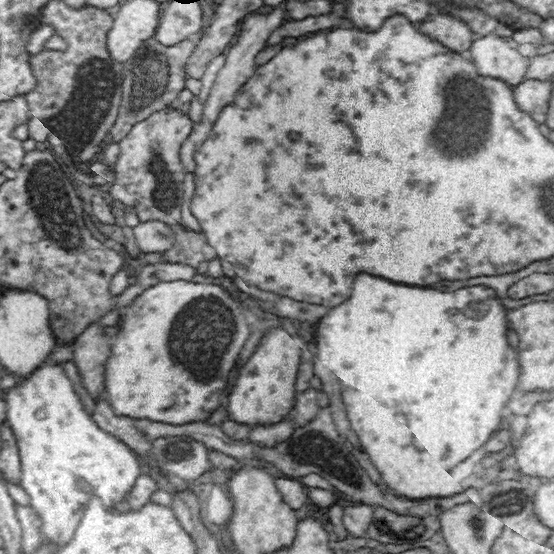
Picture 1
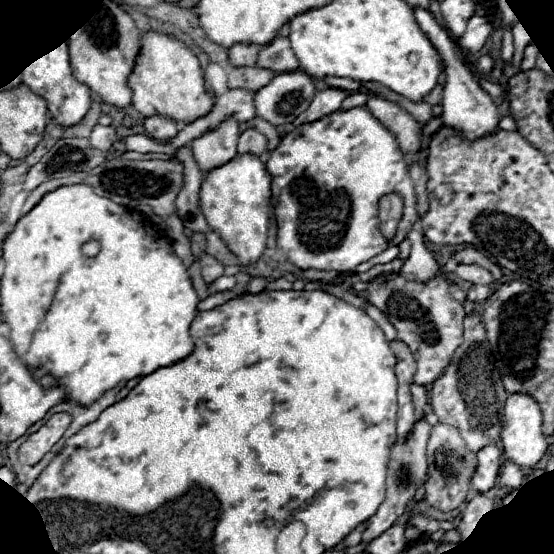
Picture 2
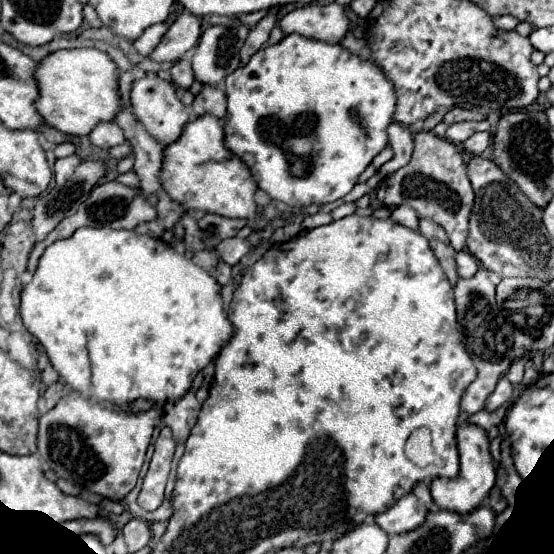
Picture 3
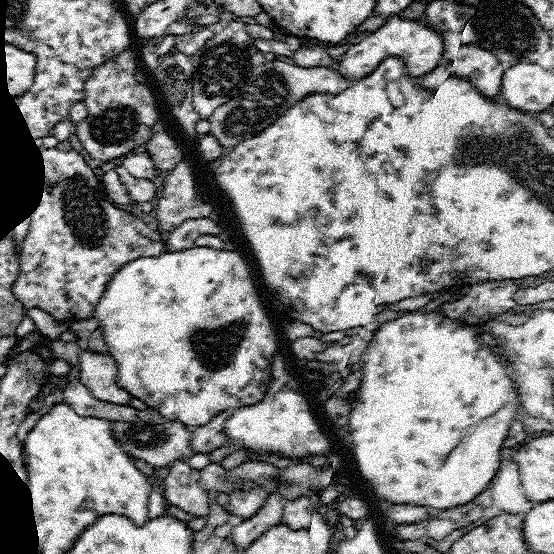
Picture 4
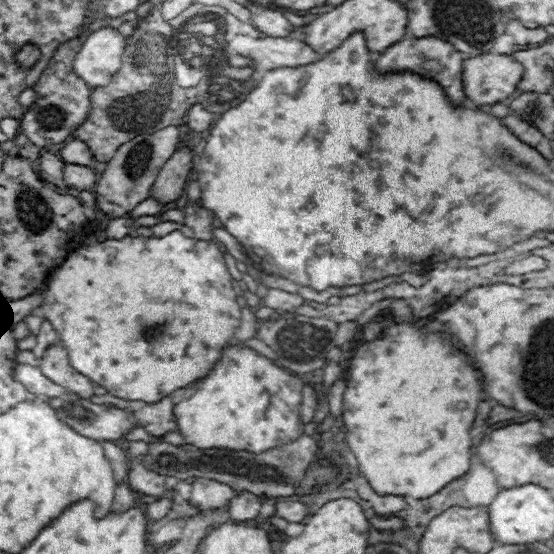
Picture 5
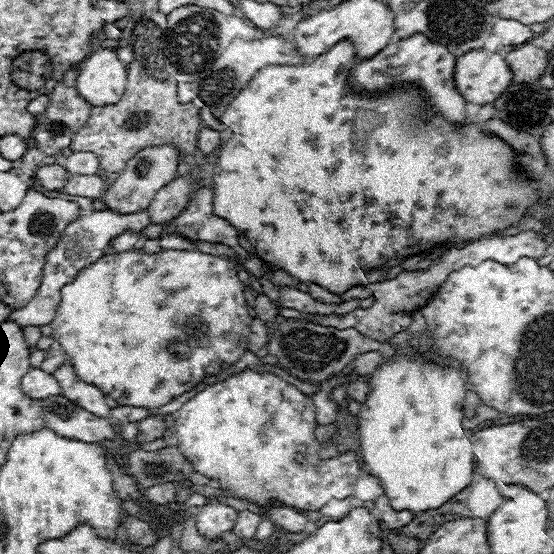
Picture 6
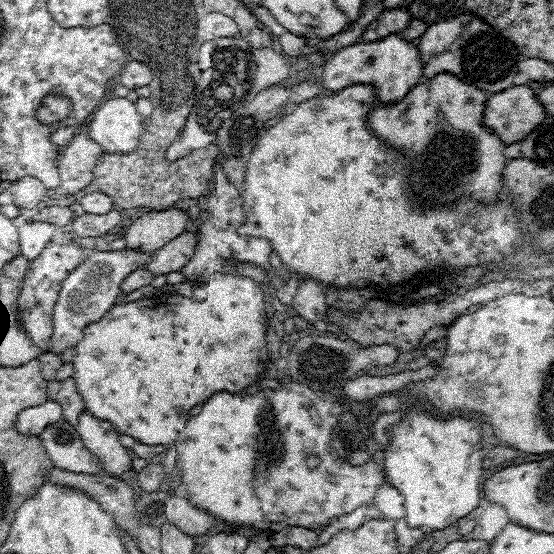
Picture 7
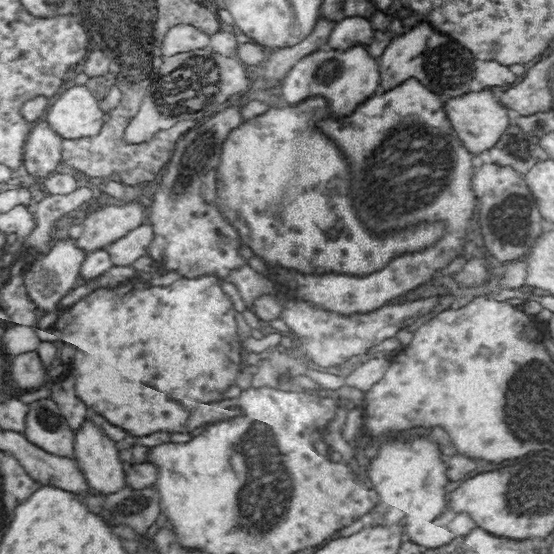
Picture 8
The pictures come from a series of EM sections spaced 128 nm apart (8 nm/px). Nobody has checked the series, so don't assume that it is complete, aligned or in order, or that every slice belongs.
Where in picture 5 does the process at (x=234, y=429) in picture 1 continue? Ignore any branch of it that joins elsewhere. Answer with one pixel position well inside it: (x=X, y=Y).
(x=157, y=419)

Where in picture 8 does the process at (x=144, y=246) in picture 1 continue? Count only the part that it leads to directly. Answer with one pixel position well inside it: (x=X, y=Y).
(x=98, y=262)

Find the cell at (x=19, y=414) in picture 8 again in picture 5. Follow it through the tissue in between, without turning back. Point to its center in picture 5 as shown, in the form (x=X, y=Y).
(x=32, y=378)

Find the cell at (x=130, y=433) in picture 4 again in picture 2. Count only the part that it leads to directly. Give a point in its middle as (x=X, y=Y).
(x=279, y=102)

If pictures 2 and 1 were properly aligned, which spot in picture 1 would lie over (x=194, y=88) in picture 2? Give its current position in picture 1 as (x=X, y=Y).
(x=243, y=519)

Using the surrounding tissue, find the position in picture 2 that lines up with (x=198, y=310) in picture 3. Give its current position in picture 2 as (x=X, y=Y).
(x=156, y=312)

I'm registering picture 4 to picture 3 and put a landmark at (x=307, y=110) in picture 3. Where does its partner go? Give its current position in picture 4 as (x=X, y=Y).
(x=188, y=334)

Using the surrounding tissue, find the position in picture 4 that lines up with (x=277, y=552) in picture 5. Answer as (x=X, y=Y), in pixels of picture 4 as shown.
(x=332, y=553)

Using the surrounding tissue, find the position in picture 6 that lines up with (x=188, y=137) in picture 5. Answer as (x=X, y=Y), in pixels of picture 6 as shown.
(x=195, y=145)

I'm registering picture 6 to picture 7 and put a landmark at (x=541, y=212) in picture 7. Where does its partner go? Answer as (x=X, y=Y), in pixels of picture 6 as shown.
(x=510, y=179)

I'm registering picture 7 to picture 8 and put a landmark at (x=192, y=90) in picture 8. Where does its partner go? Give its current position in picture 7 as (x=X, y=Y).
(x=229, y=85)

